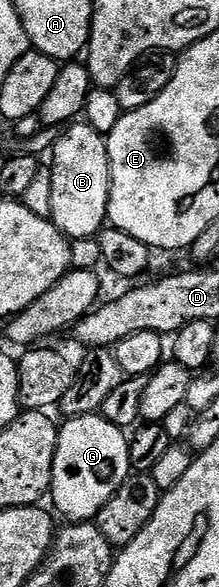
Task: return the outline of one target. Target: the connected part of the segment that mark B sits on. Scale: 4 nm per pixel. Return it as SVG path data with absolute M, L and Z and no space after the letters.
M78 120L67 125L52 147L54 163L48 166L52 176L52 212L50 218L67 239L93 238L107 225L110 199L110 161L103 134Z

